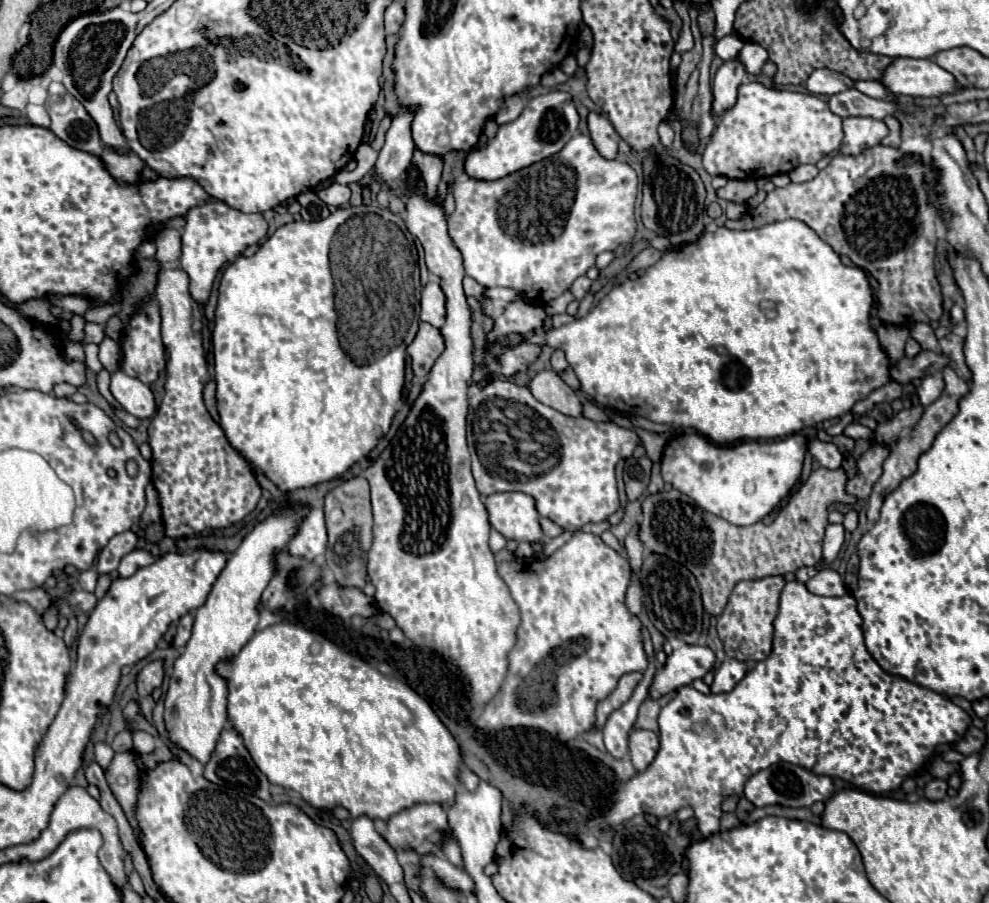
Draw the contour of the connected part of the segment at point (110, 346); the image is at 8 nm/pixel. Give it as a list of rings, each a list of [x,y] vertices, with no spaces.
[[[105,336],[103,342],[99,344],[99,360],[103,368],[107,368],[113,374],[119,368],[119,344]]]

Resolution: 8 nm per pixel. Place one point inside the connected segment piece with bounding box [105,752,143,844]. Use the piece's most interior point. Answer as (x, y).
(123, 777)

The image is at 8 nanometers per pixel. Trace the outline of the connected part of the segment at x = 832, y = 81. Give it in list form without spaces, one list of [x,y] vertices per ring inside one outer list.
[[[821,68],[821,70],[815,70],[811,72],[811,76],[803,82],[803,86],[811,92],[811,94],[837,94],[837,92],[843,92],[847,88],[853,86],[853,80],[843,76],[843,74],[837,74],[833,70],[827,70],[827,68]]]

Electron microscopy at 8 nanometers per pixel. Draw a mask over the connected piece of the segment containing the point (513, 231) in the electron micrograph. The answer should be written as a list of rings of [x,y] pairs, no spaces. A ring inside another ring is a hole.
[[[589,136],[571,138],[563,150],[529,168],[495,182],[479,182],[473,178],[455,180],[455,212],[449,216],[449,234],[463,254],[465,272],[479,284],[493,288],[515,288],[527,302],[551,302],[567,292],[575,278],[583,276],[599,252],[615,250],[635,236],[635,198],[637,174],[621,160],[599,156]]]

